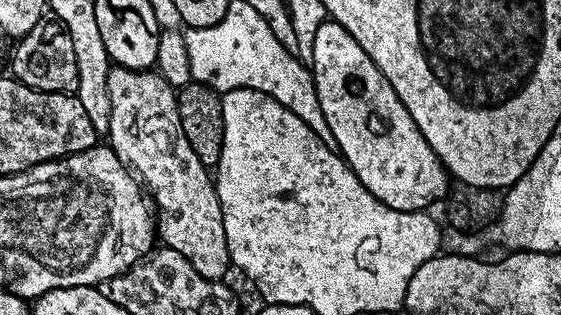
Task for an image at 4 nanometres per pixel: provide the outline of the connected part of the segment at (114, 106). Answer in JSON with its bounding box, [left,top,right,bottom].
[106,65,231,281]

